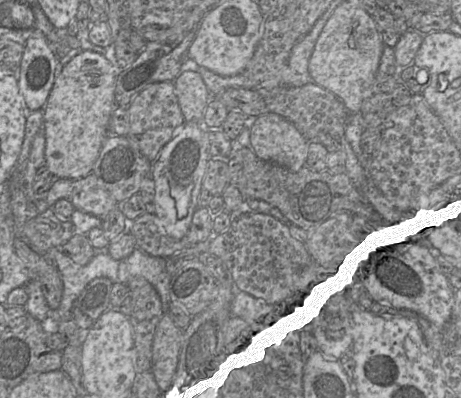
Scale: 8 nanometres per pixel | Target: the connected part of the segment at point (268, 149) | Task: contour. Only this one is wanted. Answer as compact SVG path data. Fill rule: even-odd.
M276 114L251 122L251 149L261 160L298 172L306 167L308 143L292 123Z

